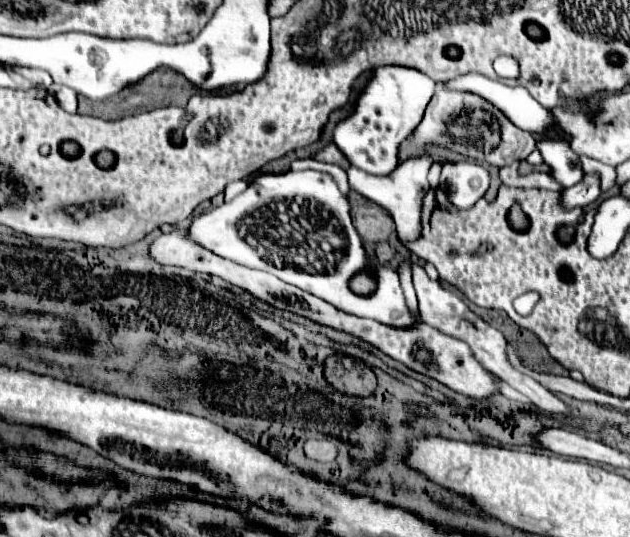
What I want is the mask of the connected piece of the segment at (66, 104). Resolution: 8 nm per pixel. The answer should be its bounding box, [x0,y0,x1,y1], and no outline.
[53,86,77,114]

